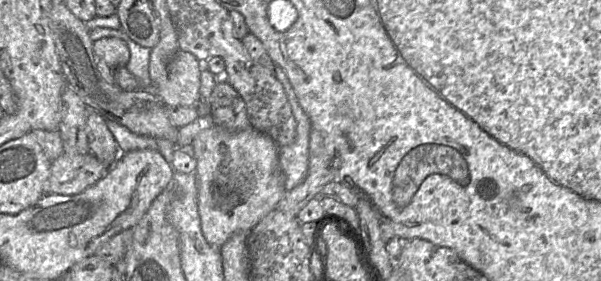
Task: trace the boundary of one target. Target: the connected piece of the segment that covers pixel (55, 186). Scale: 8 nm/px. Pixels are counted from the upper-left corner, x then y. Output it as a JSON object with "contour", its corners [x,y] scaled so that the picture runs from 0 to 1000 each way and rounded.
{"contour":[[[106,537],[87,577],[77,690],[128,694],[170,637],[181,598],[151,544],[125,552]]]}

